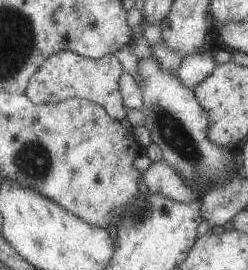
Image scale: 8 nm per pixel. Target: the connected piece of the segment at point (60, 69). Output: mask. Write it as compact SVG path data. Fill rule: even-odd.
M59 51L49 56L33 73L25 94L35 104L58 103L68 98L87 99L105 108L111 118L121 121L126 117L126 106L119 92L119 78L123 72L115 55L89 59L71 51Z

